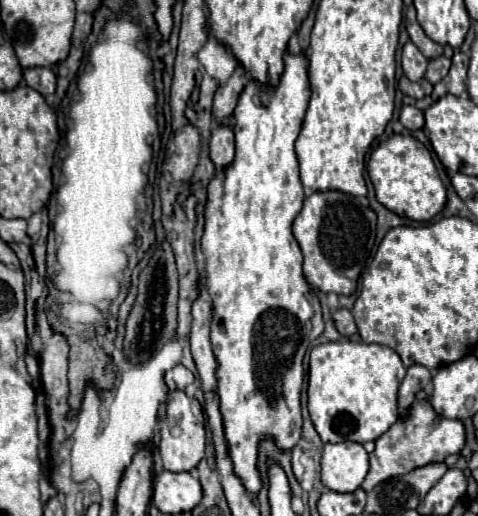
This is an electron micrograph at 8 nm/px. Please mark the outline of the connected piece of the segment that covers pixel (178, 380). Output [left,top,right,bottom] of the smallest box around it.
[165,364,195,390]

